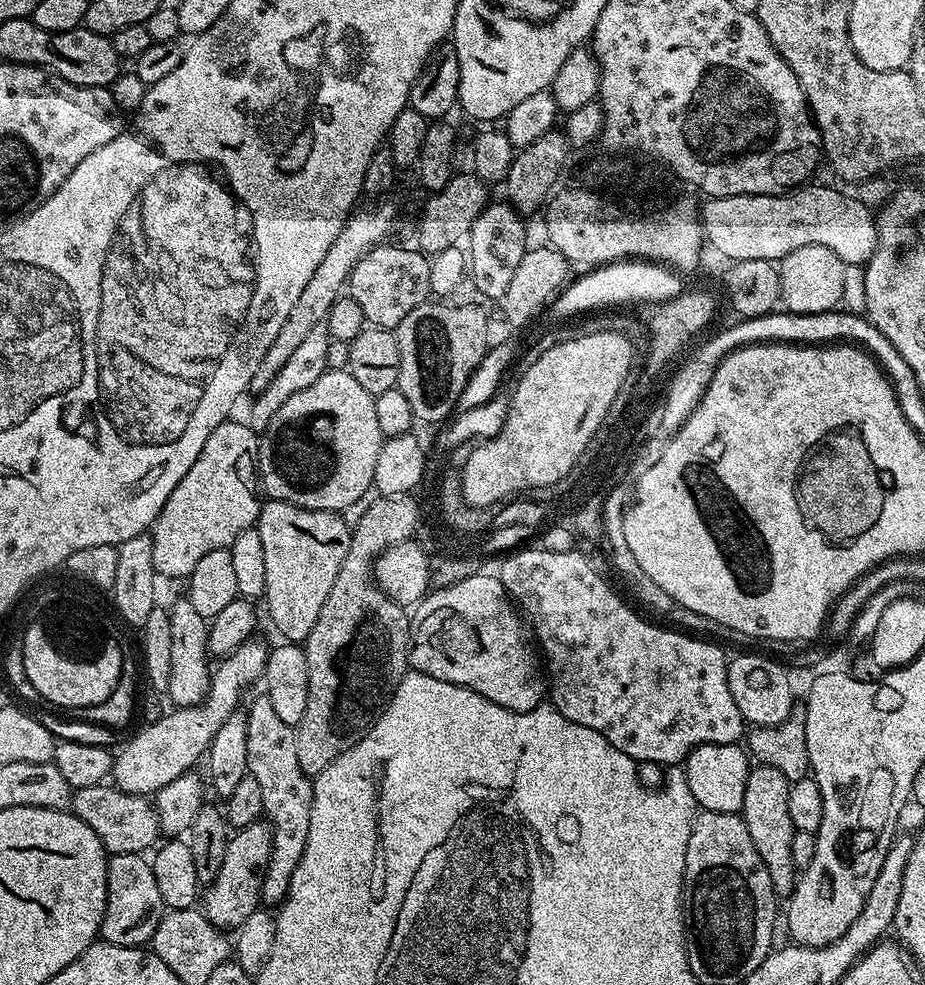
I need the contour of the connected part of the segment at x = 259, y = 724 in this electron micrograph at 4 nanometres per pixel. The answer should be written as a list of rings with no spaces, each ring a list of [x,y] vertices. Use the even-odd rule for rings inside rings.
[[[260,694],[260,697],[249,708],[246,708],[246,715],[248,718],[246,722],[246,762],[248,763],[248,775],[254,778],[254,782],[258,782],[258,786],[262,786],[264,816],[272,829],[272,853],[264,871],[264,881],[260,887],[260,898],[265,905],[273,904],[273,906],[279,906],[284,903],[284,897],[288,895],[290,878],[302,858],[302,850],[306,850],[306,834],[310,834],[312,780],[299,768],[295,727],[282,722],[282,718],[278,718],[274,706],[270,706],[270,698],[267,694]]]

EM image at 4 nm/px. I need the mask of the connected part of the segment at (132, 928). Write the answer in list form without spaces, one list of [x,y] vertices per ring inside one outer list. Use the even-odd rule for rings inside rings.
[[[139,852],[130,854],[112,854],[108,857],[108,893],[106,894],[106,914],[102,918],[99,939],[105,944],[139,948],[147,945],[152,939],[158,922],[166,911],[162,894],[158,894],[158,881],[154,878],[151,863]]]

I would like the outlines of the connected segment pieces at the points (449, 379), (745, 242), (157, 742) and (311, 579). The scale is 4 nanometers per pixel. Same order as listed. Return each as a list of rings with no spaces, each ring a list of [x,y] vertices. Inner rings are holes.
[[[432,303],[410,310],[394,329],[400,359],[398,387],[406,394],[406,402],[410,402],[413,417],[428,424],[447,421],[453,415],[464,387],[469,387],[473,372],[490,347],[488,316],[482,309],[472,304]]]
[[[824,184],[801,186],[782,196],[722,196],[708,198],[703,202],[702,223],[705,241],[716,252],[721,252],[728,262],[740,260],[780,261],[790,250],[798,250],[798,246],[817,244],[826,246],[826,250],[834,250],[845,266],[868,263],[876,248],[876,221],[873,209],[854,198],[844,197],[839,187],[827,188]]]
[[[253,638],[242,642],[238,650],[223,657],[217,663],[220,665],[211,669],[207,699],[188,707],[173,707],[172,712],[166,713],[161,720],[146,725],[120,753],[115,753],[110,773],[115,787],[130,794],[151,797],[162,790],[162,786],[174,782],[174,778],[193,771],[197,767],[195,764],[199,760],[201,763],[202,757],[207,753],[222,722],[226,722],[226,718],[237,711],[244,688],[263,677],[269,651],[269,645],[264,645],[259,638]]]
[[[269,499],[260,509],[255,527],[262,538],[266,557],[266,586],[263,599],[268,600],[268,616],[288,642],[307,640],[318,610],[338,578],[338,570],[350,550],[350,524],[343,515],[322,510],[306,510],[281,500]]]

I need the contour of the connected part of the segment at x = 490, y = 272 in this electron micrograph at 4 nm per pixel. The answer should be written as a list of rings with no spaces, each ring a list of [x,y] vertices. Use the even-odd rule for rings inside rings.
[[[492,202],[485,205],[483,211],[472,224],[468,235],[468,243],[470,242],[470,250],[468,248],[470,280],[472,276],[475,288],[490,300],[498,302],[504,298],[518,264],[528,249],[526,228],[523,223],[525,224],[523,217],[510,204]]]

